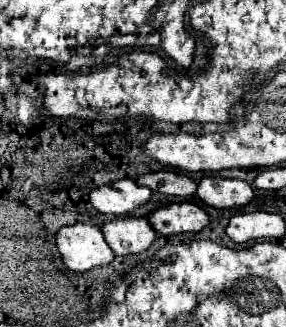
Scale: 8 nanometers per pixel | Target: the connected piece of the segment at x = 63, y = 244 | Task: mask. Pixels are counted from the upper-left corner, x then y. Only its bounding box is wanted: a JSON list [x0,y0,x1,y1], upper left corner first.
[55,223,113,271]

